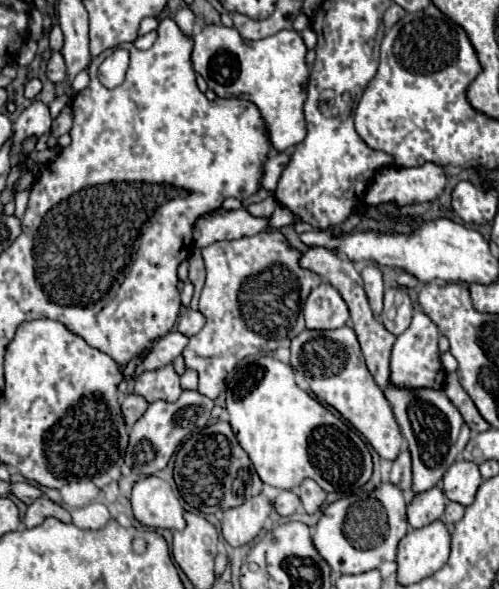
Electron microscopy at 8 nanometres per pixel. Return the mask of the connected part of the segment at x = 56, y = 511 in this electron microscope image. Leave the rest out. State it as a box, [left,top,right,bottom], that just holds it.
[23,497,71,529]

